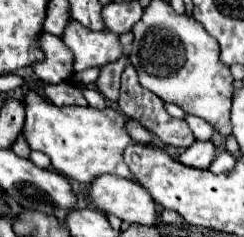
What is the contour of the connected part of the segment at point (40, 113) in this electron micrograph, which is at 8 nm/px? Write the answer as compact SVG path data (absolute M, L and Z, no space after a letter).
M37 93L25 97L25 139L31 149L43 151L55 171L63 173L69 179L79 183L91 183L99 175L111 173L119 177L133 179L129 167L123 161L123 151L129 145L135 145L125 129L125 117L113 107L95 109L95 107L55 107L53 103L41 99Z

